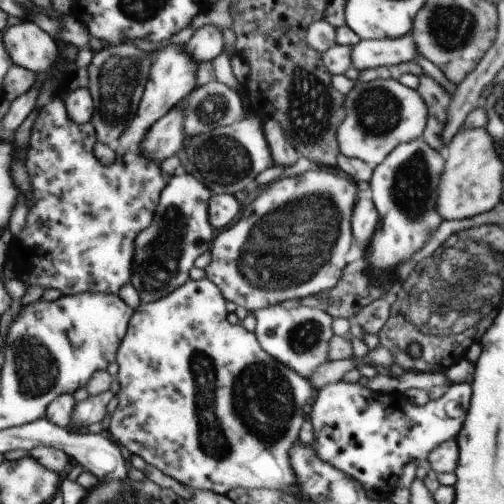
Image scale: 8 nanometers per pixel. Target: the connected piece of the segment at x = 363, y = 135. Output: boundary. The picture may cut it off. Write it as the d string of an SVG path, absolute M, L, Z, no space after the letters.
M380 79L367 83L356 80L356 85L345 97L347 98L347 117L339 126L338 142L339 152L346 158L361 160L374 168L382 164L399 145L418 140L426 130L430 112L427 109L426 100L418 90L410 89L398 80Z

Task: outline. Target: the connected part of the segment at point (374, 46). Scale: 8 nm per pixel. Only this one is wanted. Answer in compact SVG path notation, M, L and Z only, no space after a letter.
M411 33L396 39L361 40L357 45L352 47L351 54L352 67L354 66L354 68L360 71L367 68L396 67L403 65L404 62L415 61L419 56L419 48Z

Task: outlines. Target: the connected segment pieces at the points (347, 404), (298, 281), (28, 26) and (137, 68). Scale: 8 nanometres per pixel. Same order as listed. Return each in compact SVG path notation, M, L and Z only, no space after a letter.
M338 381L320 388L313 398L311 418L314 430L314 446L317 447L320 458L330 462L344 474L355 478L366 490L382 490L382 496L389 498L395 492L400 480L402 468L410 460L419 460L423 464L428 454L438 445L457 437L463 430L463 422L470 412L471 394L474 387L471 383L453 383L447 391L436 400L429 400L424 406L416 406L410 402L406 393L390 393L384 395L358 383Z
M321 168L321 170L309 170L301 175L295 175L290 178L280 178L280 180L272 181L268 186L264 186L260 190L260 194L256 199L249 204L248 207L241 210L239 218L231 224L230 227L223 229L220 234L216 235L214 244L212 245L211 262L204 268L206 276L211 279L213 283L223 293L223 297L228 299L228 302L234 302L236 306L244 308L248 313L255 310L260 310L269 306L278 306L286 300L302 300L306 297L318 293L328 292L334 289L339 281L342 280L343 270L346 268L346 254L350 250L350 242L352 242L352 227L351 218L352 213L355 212L356 201L359 198L361 187L354 180L340 176L340 172L334 174L332 169Z
M22 21L4 30L4 42L12 62L32 72L48 72L56 65L59 46L51 34L35 22Z
M122 43L96 52L86 67L88 78L90 78L87 87L95 103L91 123L95 126L96 138L114 151L118 148L118 138L136 116L144 84L150 76L150 66L152 66L152 60L148 56L148 51L140 50L133 43Z

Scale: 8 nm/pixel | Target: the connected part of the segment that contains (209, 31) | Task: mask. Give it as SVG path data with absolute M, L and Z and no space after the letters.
M206 24L195 31L184 44L184 52L190 54L196 62L212 62L223 51L224 38L220 27Z

